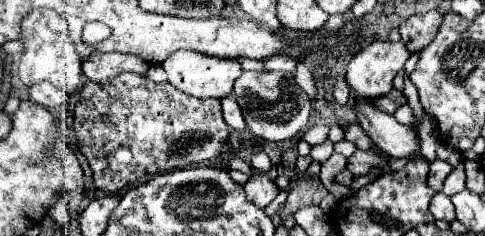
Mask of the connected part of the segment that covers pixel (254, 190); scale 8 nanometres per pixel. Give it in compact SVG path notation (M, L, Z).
M268 173L252 175L252 179L248 179L248 183L244 185L244 191L246 191L246 199L252 201L260 209L270 205L276 199L276 195L278 195L278 187L270 179Z

